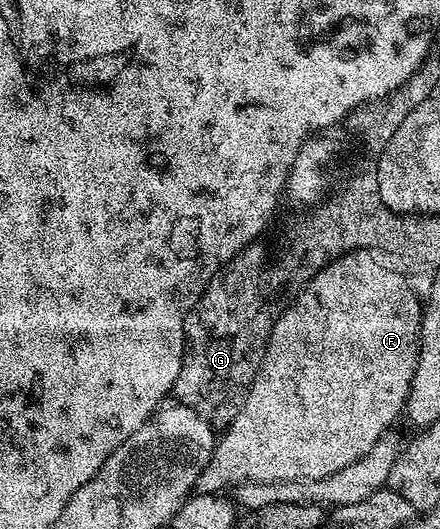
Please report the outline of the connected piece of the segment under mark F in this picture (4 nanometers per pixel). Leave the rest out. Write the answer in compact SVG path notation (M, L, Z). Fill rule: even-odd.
M358 249L350 253L345 253L344 256L338 258L336 261L332 261L322 272L317 273L315 277L312 278L311 281L308 282L307 285L304 286L303 289L300 290L299 293L296 294L294 300L289 304L288 308L281 313L280 318L276 320L274 323L274 327L272 328L272 334L270 335L270 339L268 340L268 346L266 347L266 355L262 359L262 363L260 364L260 370L258 371L258 375L254 379L254 383L252 386L248 388L248 397L244 400L244 406L242 407L242 411L238 411L238 415L235 419L228 424L228 426L223 430L222 436L217 440L216 450L214 451L214 455L210 459L210 463L204 468L202 471L202 475L198 479L198 483L196 484L195 492L199 493L219 493L221 494L223 491L228 491L224 489L228 489L233 485L233 487L239 486L241 483L245 481L317 481L318 479L326 479L330 475L334 475L338 471L342 471L342 467L350 467L350 463L354 463L358 459L362 459L367 455L371 449L374 447L374 443L378 443L378 439L384 433L389 432L393 428L392 425L396 420L401 420L402 414L405 412L407 403L408 403L408 392L410 391L410 387L412 386L412 380L414 379L414 371L416 370L416 364L418 363L418 355L420 354L420 343L419 343L419 335L420 335L420 319L422 316L422 301L418 296L415 289L409 284L407 276L399 268L391 269L388 265L383 265L382 262L379 261L377 254L375 252L366 250L366 249Z

